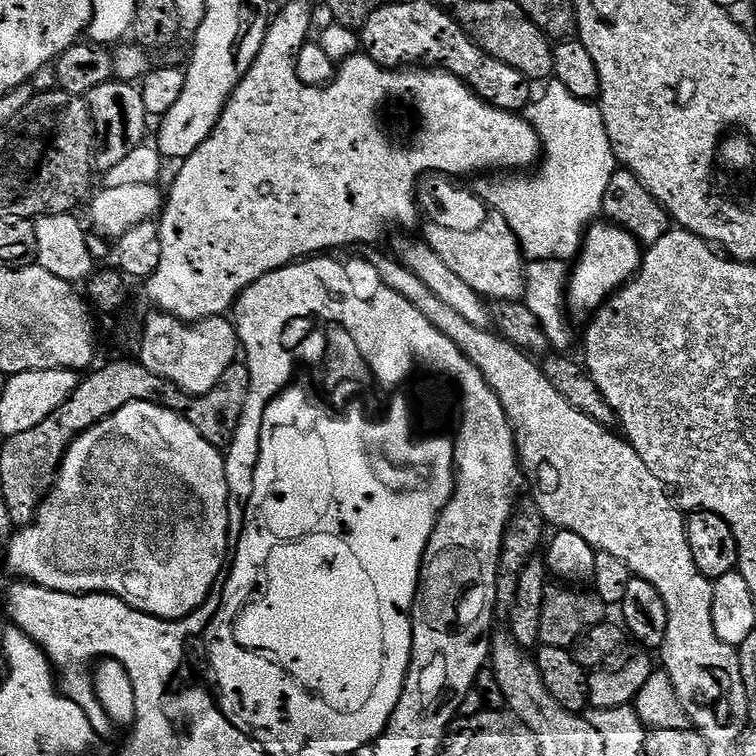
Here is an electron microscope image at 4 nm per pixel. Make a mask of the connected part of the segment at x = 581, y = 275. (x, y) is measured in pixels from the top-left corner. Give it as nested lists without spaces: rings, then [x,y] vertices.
[[[611,222],[600,223],[593,223],[584,234],[582,251],[570,276],[571,307],[573,304],[576,308],[584,308],[589,304],[592,310],[599,309],[612,293],[624,287],[640,270],[642,259],[640,241],[635,240],[625,228],[617,228]]]

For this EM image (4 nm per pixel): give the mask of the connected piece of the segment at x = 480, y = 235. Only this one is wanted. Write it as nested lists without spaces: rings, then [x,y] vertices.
[[[488,214],[482,226],[473,231],[448,230],[432,223],[424,224],[423,243],[428,244],[437,261],[458,274],[471,290],[488,302],[520,302],[524,299],[526,257],[506,218]]]

